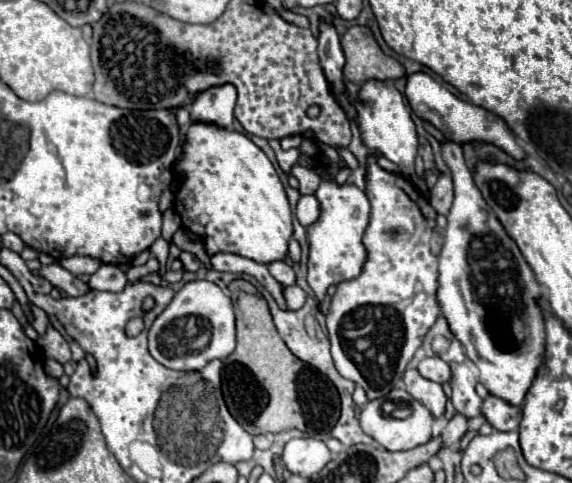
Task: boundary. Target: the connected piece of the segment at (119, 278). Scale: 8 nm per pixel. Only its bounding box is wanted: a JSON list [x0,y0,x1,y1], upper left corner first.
[90,264,128,292]

